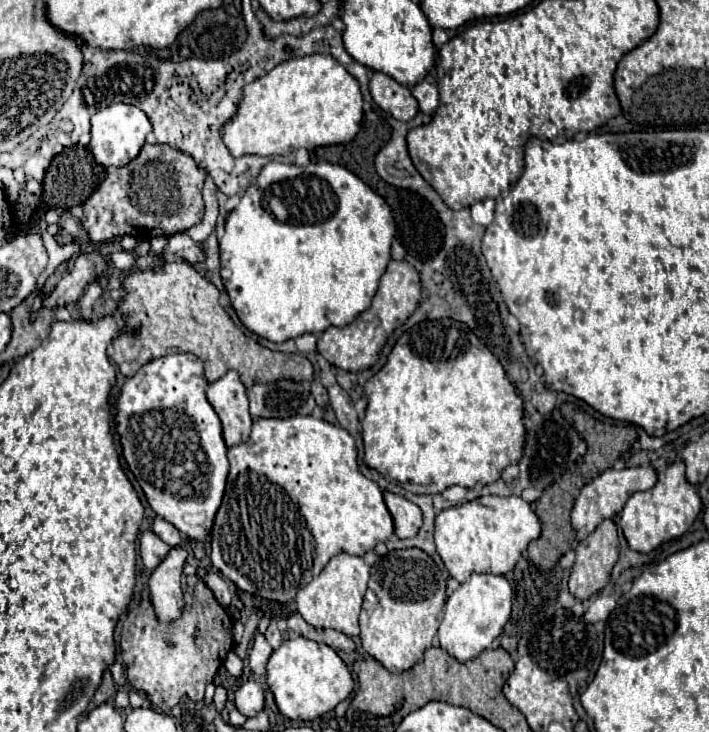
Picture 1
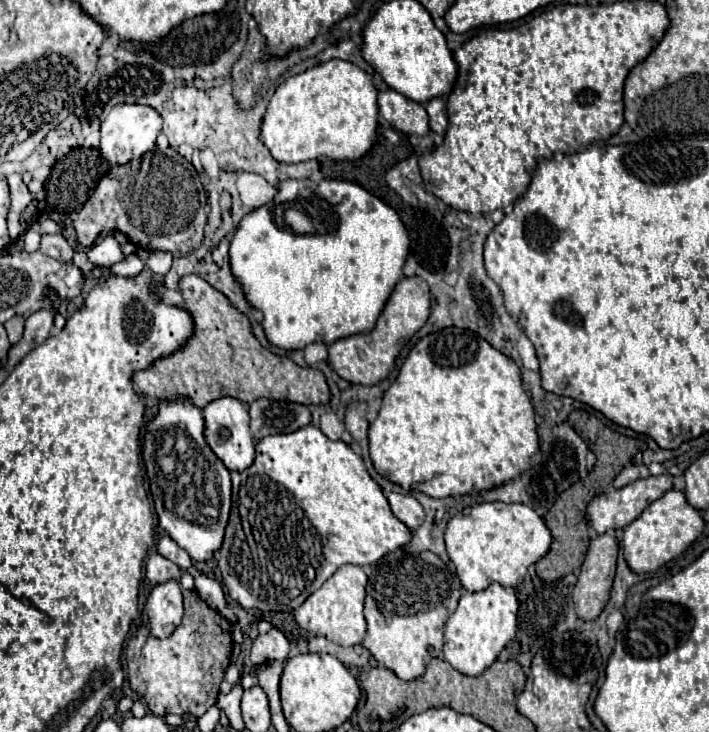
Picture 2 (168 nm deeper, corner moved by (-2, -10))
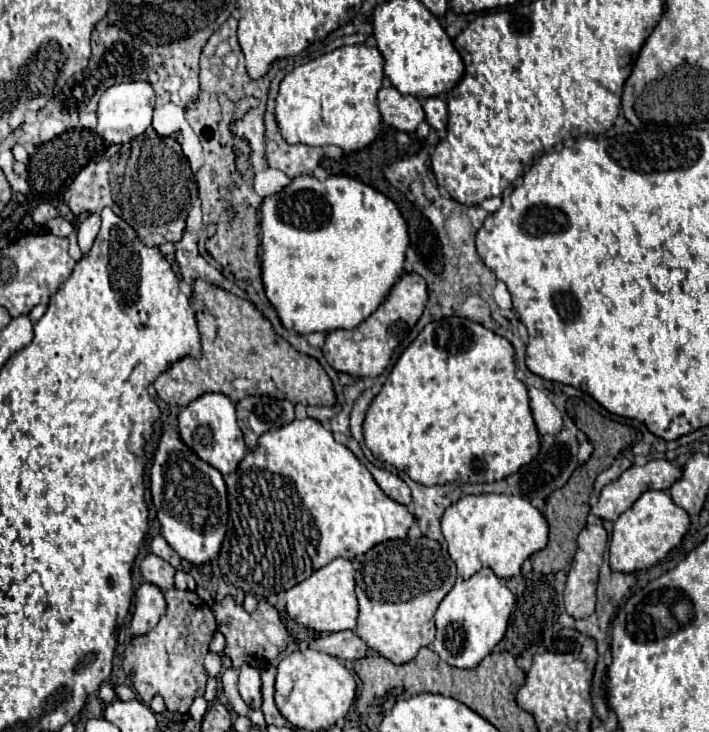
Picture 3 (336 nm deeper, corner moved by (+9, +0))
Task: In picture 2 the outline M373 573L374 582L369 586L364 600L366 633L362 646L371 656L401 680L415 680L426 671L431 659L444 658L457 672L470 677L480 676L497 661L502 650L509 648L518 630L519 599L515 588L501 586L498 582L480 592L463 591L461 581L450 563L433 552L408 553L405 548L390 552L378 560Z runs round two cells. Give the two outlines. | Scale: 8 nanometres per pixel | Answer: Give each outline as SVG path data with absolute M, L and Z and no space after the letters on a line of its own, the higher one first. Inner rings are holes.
M405 548L399 552L390 552L378 560L373 573L374 582L369 586L367 600L364 600L364 617L366 633L362 646L367 648L371 656L401 680L415 680L426 671L431 659L441 657L444 648L444 628L447 619L457 609L459 598L463 593L462 584L450 563L433 552L425 551L408 553Z
M498 582L480 592L463 591L457 609L447 619L444 628L444 658L457 672L470 677L480 676L497 661L502 650L509 648L518 630L519 599L515 588Z

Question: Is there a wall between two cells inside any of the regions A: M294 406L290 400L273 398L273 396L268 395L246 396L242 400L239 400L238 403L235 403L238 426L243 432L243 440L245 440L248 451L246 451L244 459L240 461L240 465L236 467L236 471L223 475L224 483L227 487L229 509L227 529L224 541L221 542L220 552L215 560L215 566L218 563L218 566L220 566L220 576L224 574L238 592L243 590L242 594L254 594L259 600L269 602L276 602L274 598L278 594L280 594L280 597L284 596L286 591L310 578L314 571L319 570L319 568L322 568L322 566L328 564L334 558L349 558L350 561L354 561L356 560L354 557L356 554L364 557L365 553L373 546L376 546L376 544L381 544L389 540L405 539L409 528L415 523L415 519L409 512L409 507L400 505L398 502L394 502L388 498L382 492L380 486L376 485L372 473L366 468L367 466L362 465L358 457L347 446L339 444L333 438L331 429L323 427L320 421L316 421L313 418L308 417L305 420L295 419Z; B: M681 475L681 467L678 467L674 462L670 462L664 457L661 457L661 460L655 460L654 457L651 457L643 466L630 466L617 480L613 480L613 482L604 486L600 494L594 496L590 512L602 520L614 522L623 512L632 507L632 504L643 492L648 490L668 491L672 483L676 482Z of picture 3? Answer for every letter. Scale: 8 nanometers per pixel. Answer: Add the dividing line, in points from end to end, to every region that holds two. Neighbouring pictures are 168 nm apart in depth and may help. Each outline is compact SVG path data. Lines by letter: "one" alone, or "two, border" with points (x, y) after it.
A: two, border (294, 418), (292, 421), (275, 429), (265, 431), (256, 440), (255, 445), (248, 449)
B: one

